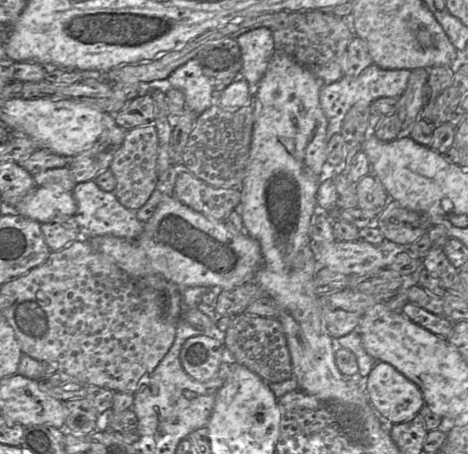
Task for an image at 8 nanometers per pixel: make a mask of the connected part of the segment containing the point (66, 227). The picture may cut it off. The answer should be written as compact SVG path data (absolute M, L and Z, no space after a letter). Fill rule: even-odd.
M55 216L41 223L41 232L51 251L58 251L80 237L78 224L74 216Z

